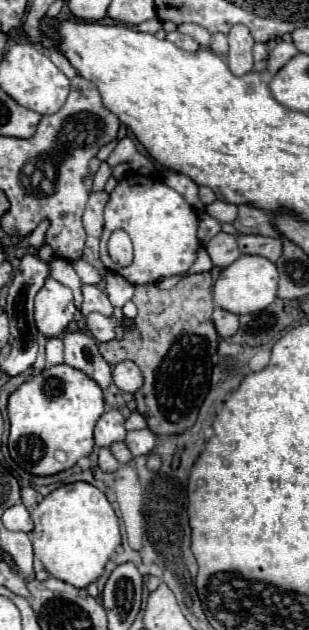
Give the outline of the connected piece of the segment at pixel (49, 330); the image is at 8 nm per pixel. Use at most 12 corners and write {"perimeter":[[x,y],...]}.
{"perimeter":[[51,276],[35,298],[37,330],[59,336],[77,310],[73,292]]}

